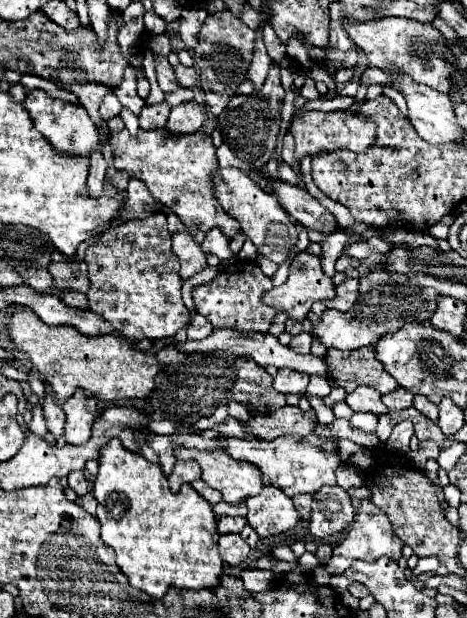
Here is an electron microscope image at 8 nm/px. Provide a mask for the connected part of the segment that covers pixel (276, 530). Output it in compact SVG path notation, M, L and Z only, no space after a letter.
M264 487L260 495L246 499L248 523L260 537L280 535L298 523L298 513L288 495L282 495L278 487Z

